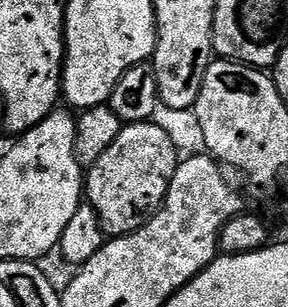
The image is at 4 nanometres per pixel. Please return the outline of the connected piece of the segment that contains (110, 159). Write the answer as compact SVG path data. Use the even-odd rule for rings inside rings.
M134 121L125 124L120 130L118 139L114 139L114 143L106 147L102 159L98 159L98 163L87 166L86 201L96 212L109 238L125 237L135 229L142 228L144 222L160 208L170 187L170 179L174 179L174 171L178 164L176 145L172 142L171 135L162 126L156 124L152 121Z

